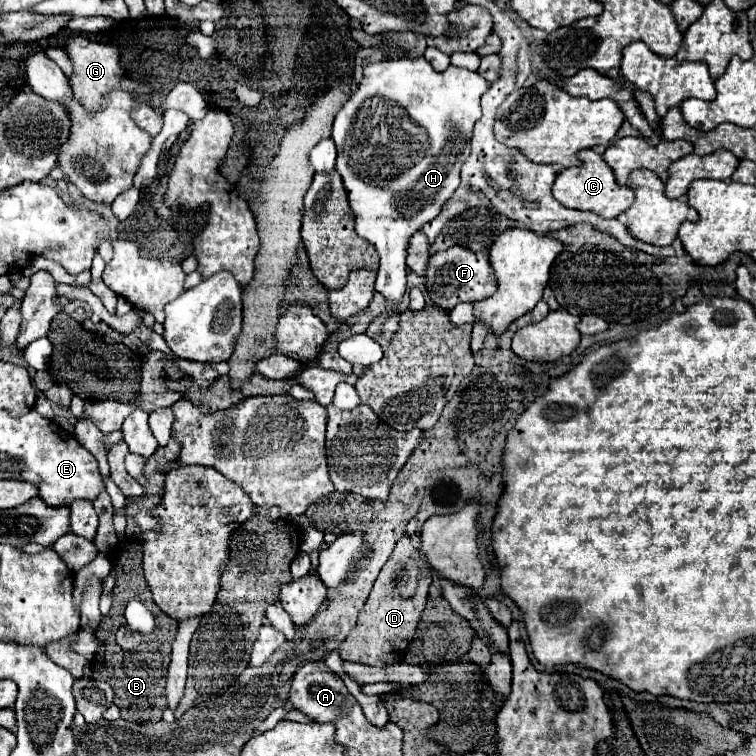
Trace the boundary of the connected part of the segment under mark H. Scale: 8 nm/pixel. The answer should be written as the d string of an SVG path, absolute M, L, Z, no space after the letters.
M400 58L400 60L384 60L378 64L370 64L364 68L364 78L358 84L358 88L352 92L350 100L342 106L342 110L336 114L336 118L358 118L358 150L356 152L340 152L338 150L338 158L336 158L336 172L342 176L344 180L344 188L348 192L348 200L350 206L354 210L356 216L356 234L362 236L364 240L368 240L370 244L374 244L378 256L380 256L380 268L378 268L378 276L376 276L376 290L388 300L388 318L384 322L384 330L380 332L382 340L390 342L394 332L398 330L400 324L400 304L402 304L402 296L406 292L406 250L408 250L408 240L414 232L418 232L426 222L430 222L432 218L436 218L444 206L444 202L454 194L454 190L460 184L460 166L466 162L466 158L470 156L470 138L472 138L472 128L476 124L476 120L482 116L480 112L480 98L482 94L490 88L490 82L486 82L482 76L478 76L478 72L470 72L466 68L458 68L458 66L448 66L444 72L436 72L424 58Z

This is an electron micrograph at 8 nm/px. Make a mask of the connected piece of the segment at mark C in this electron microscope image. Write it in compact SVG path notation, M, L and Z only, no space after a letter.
M582 150L578 152L578 158L582 160L582 166L562 170L556 176L556 182L552 186L552 194L560 204L564 204L566 208L598 212L600 216L606 216L606 218L616 218L618 214L626 212L630 204L634 204L634 190L628 186L620 186L616 182L612 168L606 164L606 160L602 160L598 152Z

